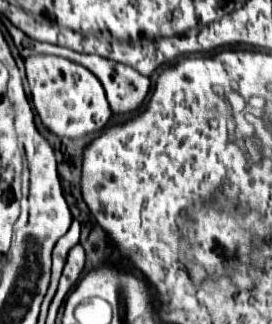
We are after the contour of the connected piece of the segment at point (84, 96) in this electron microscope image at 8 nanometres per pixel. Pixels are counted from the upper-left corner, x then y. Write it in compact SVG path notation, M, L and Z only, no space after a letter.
M32 54L26 58L26 76L40 120L50 132L58 136L78 138L90 132L98 132L112 116L100 80L80 64L74 64L60 56Z

